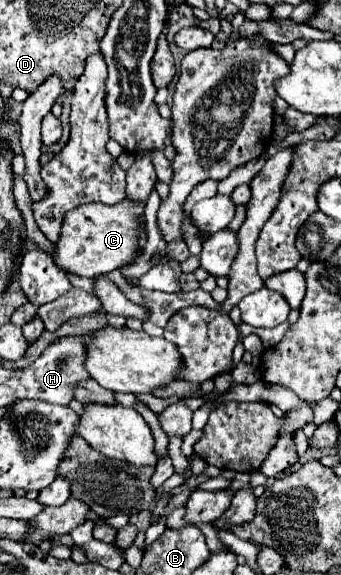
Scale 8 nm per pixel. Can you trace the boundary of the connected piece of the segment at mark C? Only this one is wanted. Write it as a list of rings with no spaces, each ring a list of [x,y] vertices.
[[[124,198],[118,204],[84,204],[74,208],[64,216],[62,236],[56,244],[56,252],[52,258],[60,264],[62,270],[74,272],[78,276],[96,278],[104,272],[118,270],[130,264],[140,252],[140,218],[144,216],[144,204]]]

